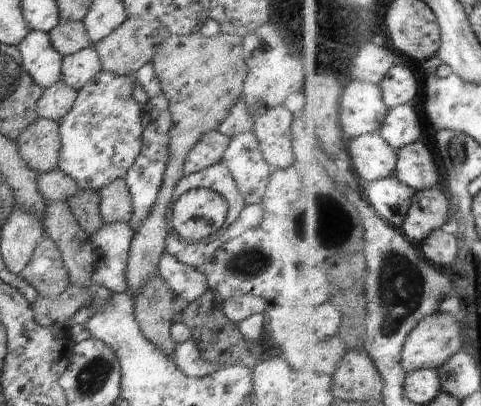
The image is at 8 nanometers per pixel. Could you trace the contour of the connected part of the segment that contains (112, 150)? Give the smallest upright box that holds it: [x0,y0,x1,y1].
[58,70,142,190]

